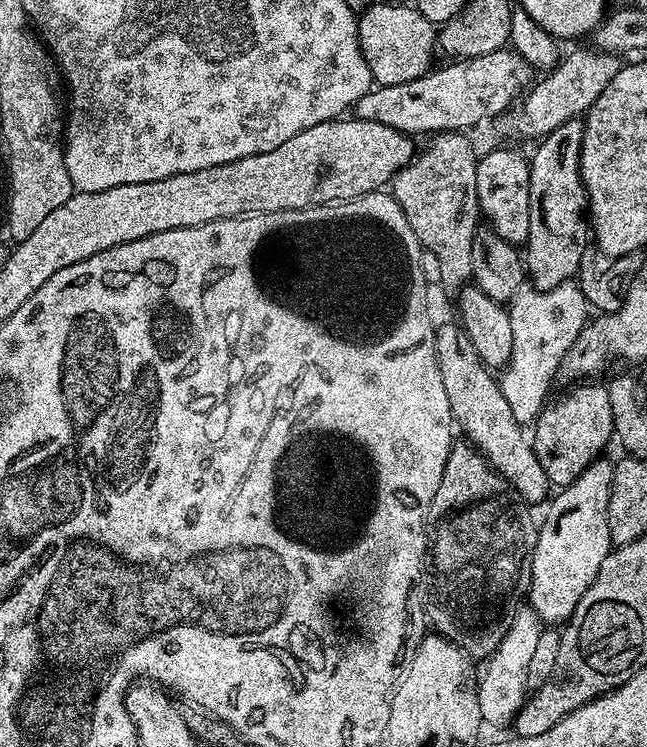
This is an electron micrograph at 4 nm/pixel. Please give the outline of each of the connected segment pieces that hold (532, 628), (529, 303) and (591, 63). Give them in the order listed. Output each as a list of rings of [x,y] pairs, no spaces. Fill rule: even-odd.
[[[520,606],[512,614],[512,621],[506,630],[506,638],[492,651],[492,655],[483,661],[484,672],[479,673],[476,693],[481,721],[488,724],[504,724],[513,719],[525,702],[530,689],[526,682],[526,670],[534,655],[534,646],[542,631],[542,621],[535,607]]]
[[[569,282],[545,292],[525,286],[517,292],[507,309],[512,349],[510,358],[499,373],[498,381],[514,418],[519,424],[528,426],[539,417],[541,408],[545,407],[544,391],[548,388],[548,368],[555,364],[557,367],[558,362],[563,361],[580,331],[589,323],[590,305],[580,293],[579,287]]]
[[[591,46],[576,48],[568,57],[561,59],[556,67],[535,81],[523,93],[521,102],[497,116],[494,127],[512,140],[532,140],[539,142],[551,131],[558,129],[570,119],[585,115],[592,102],[602,94],[610,80],[618,74],[622,65],[621,57],[614,52],[598,52]]]

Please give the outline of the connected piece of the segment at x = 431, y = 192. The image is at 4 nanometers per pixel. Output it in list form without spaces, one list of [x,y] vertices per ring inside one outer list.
[[[437,132],[425,146],[424,152],[417,151],[412,161],[390,181],[390,194],[402,206],[410,230],[418,238],[421,249],[433,251],[439,261],[441,271],[440,284],[443,287],[459,290],[472,278],[470,250],[474,246],[474,234],[478,227],[478,209],[476,207],[476,162],[478,152],[472,149],[464,132]]]

